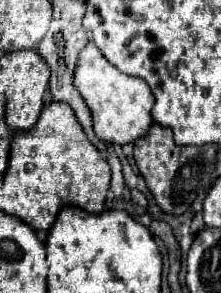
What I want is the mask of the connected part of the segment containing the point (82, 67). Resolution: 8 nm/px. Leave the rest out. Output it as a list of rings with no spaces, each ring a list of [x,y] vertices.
[[[90,40],[78,54],[76,70],[74,70],[74,86],[84,98],[86,106],[92,112],[92,124],[98,138],[102,138],[108,144],[128,144],[138,140],[152,124],[152,92],[148,84],[140,78],[132,78],[128,74],[122,74],[118,68],[108,64],[96,44]]]

